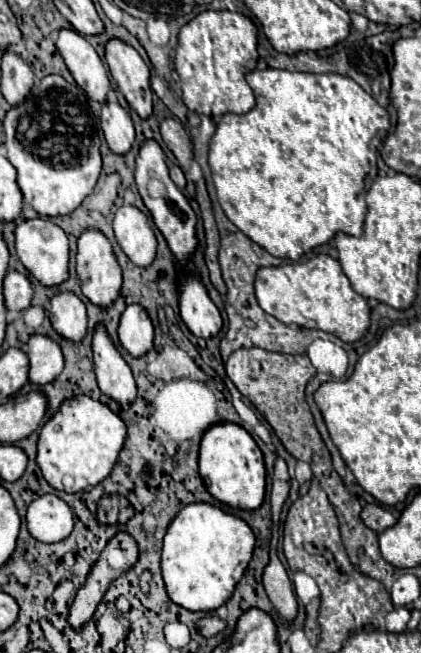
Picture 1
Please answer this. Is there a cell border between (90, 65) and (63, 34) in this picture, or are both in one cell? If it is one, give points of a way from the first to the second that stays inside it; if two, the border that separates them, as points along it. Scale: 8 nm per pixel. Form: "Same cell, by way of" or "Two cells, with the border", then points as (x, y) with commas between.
Same cell, by way of (92, 57)

